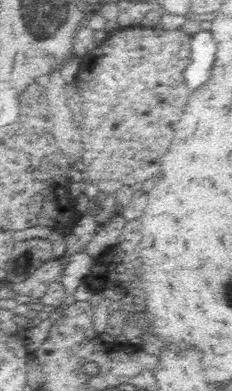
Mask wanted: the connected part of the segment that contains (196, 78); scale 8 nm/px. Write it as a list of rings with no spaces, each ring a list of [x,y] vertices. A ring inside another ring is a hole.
[[[208,32],[196,34],[192,38],[192,60],[184,70],[184,78],[190,88],[198,88],[210,78],[214,58],[216,58],[216,42],[212,34]]]

